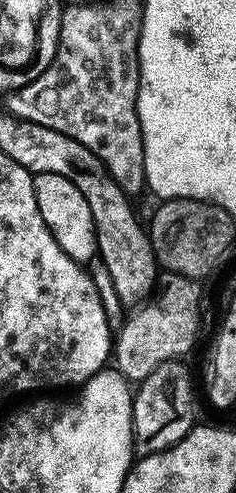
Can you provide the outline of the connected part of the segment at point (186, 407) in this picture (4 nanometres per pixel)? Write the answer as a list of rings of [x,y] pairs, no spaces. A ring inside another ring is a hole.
[[[181,360],[164,362],[159,368],[155,368],[155,372],[151,372],[146,378],[141,379],[136,387],[133,396],[133,436],[140,445],[142,442],[143,445],[149,446],[145,448],[173,446],[179,440],[186,438],[195,425],[195,419],[193,419],[193,378],[183,363],[184,361]]]

